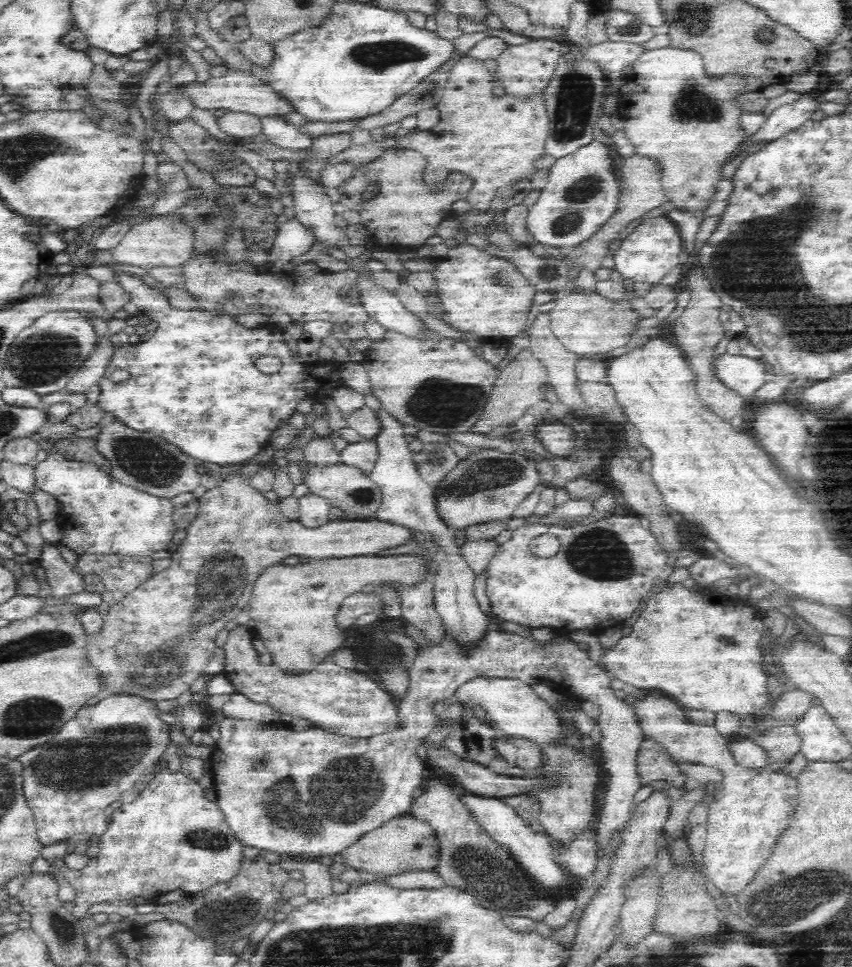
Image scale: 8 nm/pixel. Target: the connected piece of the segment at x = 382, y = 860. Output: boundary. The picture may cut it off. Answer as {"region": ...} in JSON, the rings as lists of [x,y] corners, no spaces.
{"region":[[[408,814],[363,834],[355,843],[345,848],[341,855],[347,868],[388,873],[388,876],[416,870],[436,870],[438,867],[437,838],[432,829]]]}

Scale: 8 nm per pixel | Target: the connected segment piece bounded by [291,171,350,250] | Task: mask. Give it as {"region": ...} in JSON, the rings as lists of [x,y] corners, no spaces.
{"region":[[[297,171],[292,186],[295,218],[313,234],[316,241],[330,244],[338,250],[346,250],[346,228],[334,223],[333,202],[327,197],[322,186],[316,186],[307,176]]]}

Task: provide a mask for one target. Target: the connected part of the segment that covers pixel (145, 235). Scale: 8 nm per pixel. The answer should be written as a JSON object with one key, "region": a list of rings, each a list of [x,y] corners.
{"region":[[[157,216],[137,225],[132,225],[124,235],[122,242],[112,250],[114,262],[138,266],[148,272],[152,268],[174,268],[184,265],[192,256],[193,230],[183,220],[173,216]]]}

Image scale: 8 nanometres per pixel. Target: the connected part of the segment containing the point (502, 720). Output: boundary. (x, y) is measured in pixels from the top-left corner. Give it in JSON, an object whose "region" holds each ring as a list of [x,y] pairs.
{"region":[[[480,676],[465,682],[459,686],[454,693],[453,699],[458,704],[476,704],[480,706],[498,731],[504,730],[506,737],[522,737],[530,739],[537,745],[542,746],[544,743],[559,741],[562,737],[570,743],[576,745],[578,749],[585,750],[590,747],[594,750],[595,745],[591,742],[588,735],[577,738],[572,734],[570,738],[563,736],[563,728],[561,728],[561,720],[552,707],[533,691],[533,688],[526,686],[523,682],[516,678],[480,678]]]}

